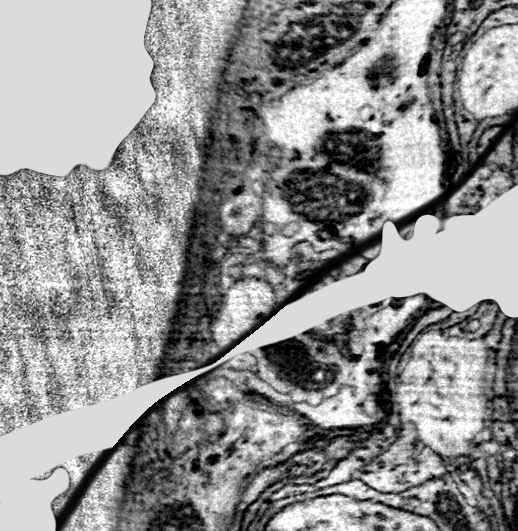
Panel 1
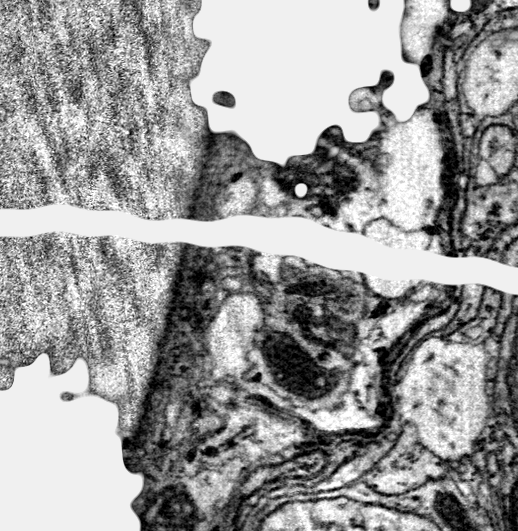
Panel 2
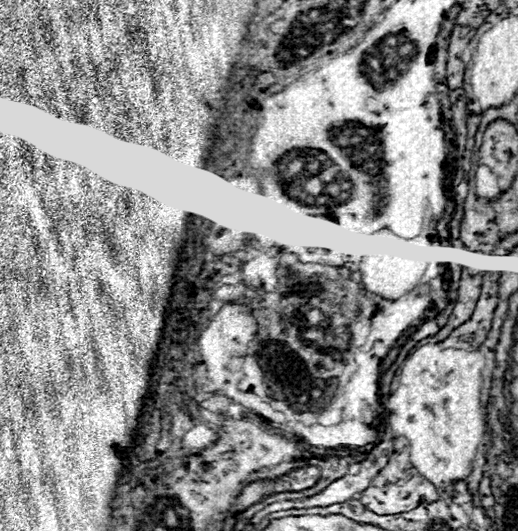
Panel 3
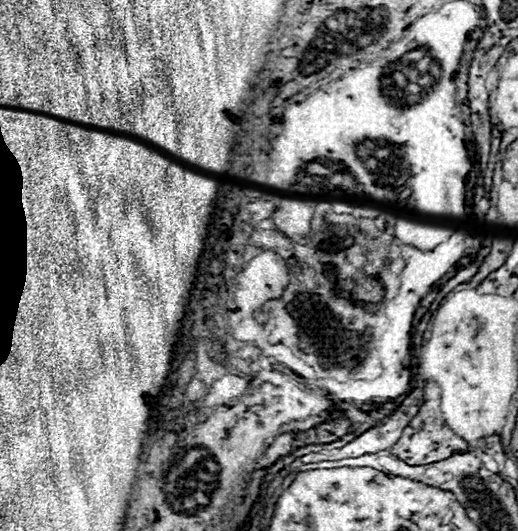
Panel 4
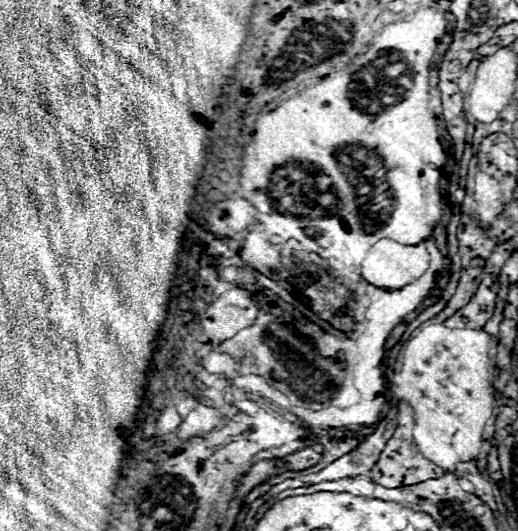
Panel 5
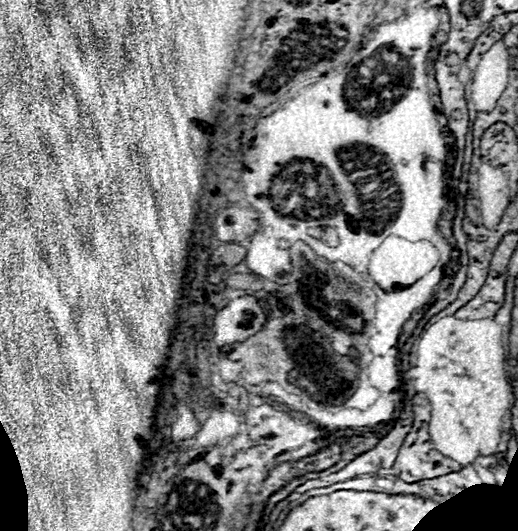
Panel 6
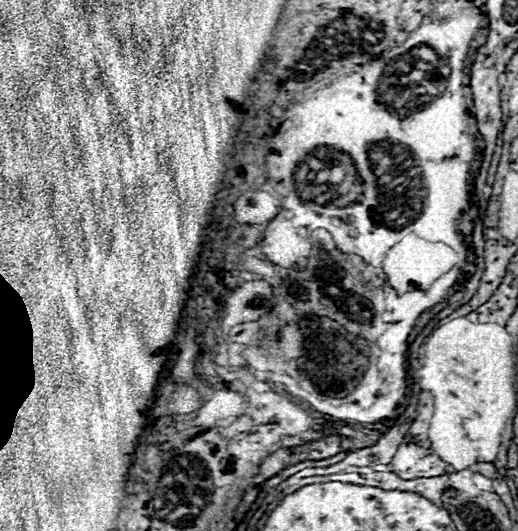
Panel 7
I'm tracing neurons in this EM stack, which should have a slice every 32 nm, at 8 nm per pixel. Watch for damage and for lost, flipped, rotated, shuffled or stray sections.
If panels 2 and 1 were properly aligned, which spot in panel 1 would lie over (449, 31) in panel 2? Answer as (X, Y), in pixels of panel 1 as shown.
(445, 29)

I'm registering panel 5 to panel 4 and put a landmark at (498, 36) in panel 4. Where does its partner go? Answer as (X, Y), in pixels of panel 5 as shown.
(468, 39)

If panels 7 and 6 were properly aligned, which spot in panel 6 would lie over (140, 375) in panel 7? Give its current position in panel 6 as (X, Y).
(135, 404)

